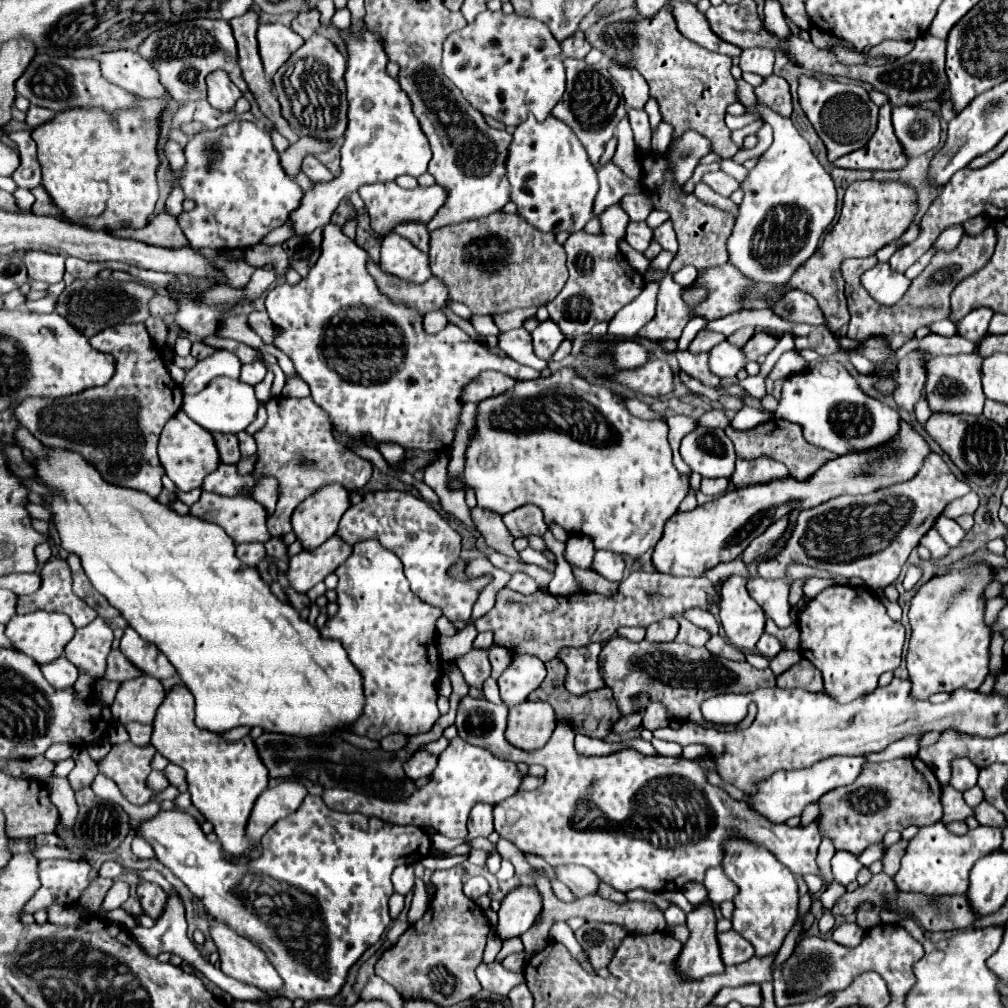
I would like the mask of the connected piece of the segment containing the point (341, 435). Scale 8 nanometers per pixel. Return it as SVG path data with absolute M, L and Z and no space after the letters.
M330 222L324 226L322 254L310 274L296 286L282 284L266 296L268 316L282 328L274 346L294 362L296 374L312 390L312 400L328 412L332 434L346 448L358 444L376 448L376 444L382 442L396 442L402 448L430 452L450 448L462 412L462 392L480 376L482 370L496 370L516 380L534 380L540 376L534 368L492 354L454 324L448 324L438 334L426 334L418 312L382 296L366 270L366 262L366 250L348 238L340 226Z

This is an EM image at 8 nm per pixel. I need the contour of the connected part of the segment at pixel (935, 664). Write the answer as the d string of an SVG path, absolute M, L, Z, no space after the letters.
M988 566L950 572L928 580L914 594L908 610L912 638L906 658L914 700L928 700L936 692L954 692L956 688L978 690L986 680L992 632L984 624L982 590L992 582L990 574Z

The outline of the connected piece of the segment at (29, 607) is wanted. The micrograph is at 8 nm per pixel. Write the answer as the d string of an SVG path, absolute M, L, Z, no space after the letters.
M52 558L40 570L42 586L38 592L18 598L18 614L28 614L36 610L62 612L72 618L76 628L90 624L98 614L72 592L72 578L66 560Z

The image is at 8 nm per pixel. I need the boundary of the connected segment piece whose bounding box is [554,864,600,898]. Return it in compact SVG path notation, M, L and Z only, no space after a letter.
M568 866L568 868L554 868L558 880L562 880L576 898L582 898L586 894L594 894L598 888L598 878L592 870L584 868L584 866Z

